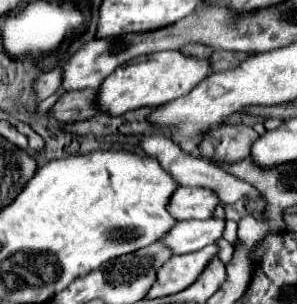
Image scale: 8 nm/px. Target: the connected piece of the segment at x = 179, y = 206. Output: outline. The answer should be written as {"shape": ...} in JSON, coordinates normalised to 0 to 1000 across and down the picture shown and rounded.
{"shape":[[[593,618],[593,638],[572,645],[559,691],[586,724],[640,724],[640,717],[707,717],[721,684],[741,671],[727,638],[694,618]]]}

